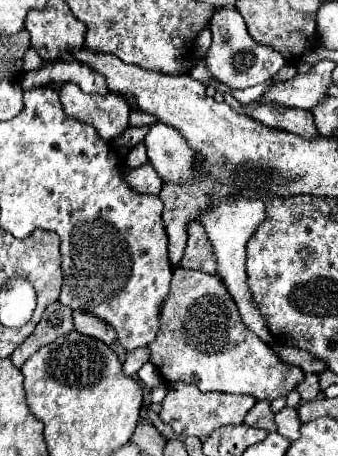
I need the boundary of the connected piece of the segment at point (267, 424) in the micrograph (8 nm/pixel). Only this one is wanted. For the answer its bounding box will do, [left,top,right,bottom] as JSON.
[245,400,277,432]

